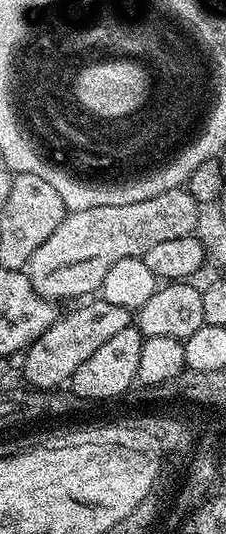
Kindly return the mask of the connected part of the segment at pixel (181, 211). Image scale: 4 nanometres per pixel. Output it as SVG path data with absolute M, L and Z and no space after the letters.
M168 187L157 197L149 197L149 201L133 201L123 205L97 205L97 209L70 212L63 218L61 225L57 225L53 237L49 237L49 241L45 241L45 245L41 245L41 249L33 253L31 262L27 264L25 270L31 278L33 289L37 289L46 299L60 301L59 299L71 299L74 295L90 296L102 288L105 273L109 273L109 269L113 269L117 261L139 259L160 241L177 241L192 234L199 223L199 211L201 204L186 189Z

